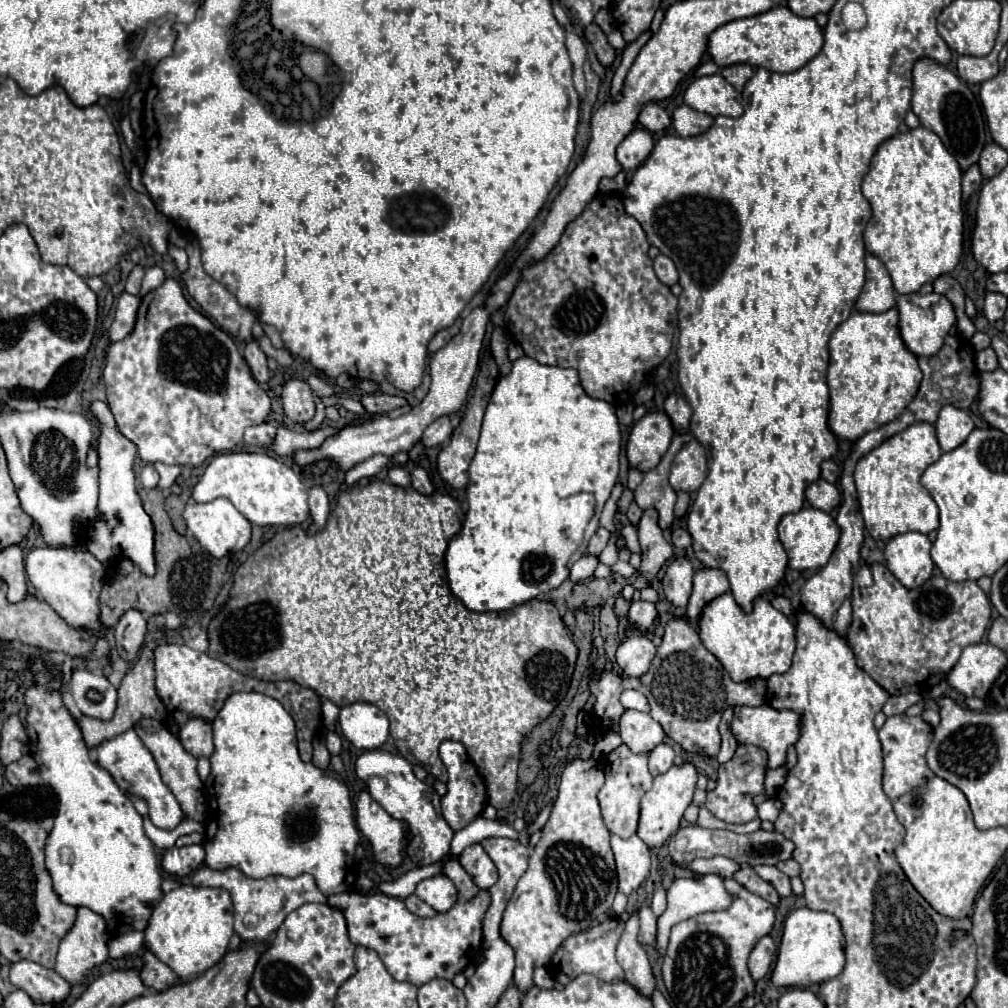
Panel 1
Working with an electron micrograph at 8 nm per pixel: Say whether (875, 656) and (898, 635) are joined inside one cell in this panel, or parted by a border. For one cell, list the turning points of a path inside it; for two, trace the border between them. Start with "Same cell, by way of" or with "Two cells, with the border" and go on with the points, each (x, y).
Same cell, by way of (887, 643)

